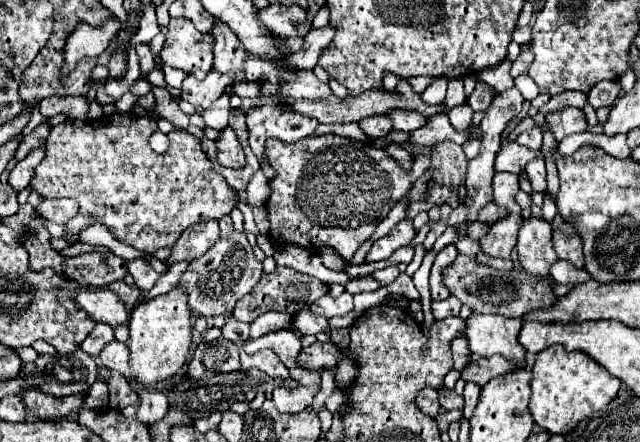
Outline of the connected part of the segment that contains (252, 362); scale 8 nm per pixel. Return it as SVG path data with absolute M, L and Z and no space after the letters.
M240 350L240 358L242 358L242 370L250 370L250 368L256 366L256 368L260 368L262 372L270 374L272 378L280 380L286 390L294 390L294 388L300 386L300 382L296 382L296 380L290 376L288 368L280 362L280 358L278 358L272 350L262 350L262 352L254 354L254 356L248 356L244 350Z

